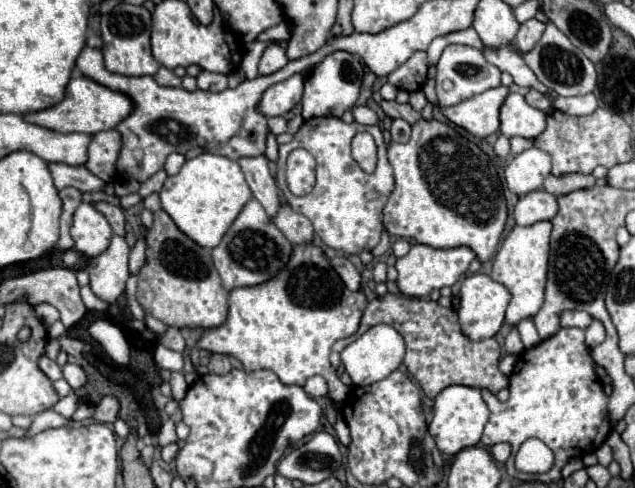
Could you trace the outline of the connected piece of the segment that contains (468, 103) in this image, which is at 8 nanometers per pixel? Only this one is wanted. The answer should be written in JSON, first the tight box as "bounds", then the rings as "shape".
{"bounds":[422,78,510,138],"shape":[[[428,78],[422,92],[426,94],[428,102],[438,106],[438,110],[456,126],[468,130],[470,134],[478,138],[486,138],[494,134],[500,128],[500,106],[510,92],[506,86],[498,86],[492,90],[486,90],[474,98],[468,98],[456,106],[440,106],[436,102],[436,92],[434,92],[434,80]]]}

